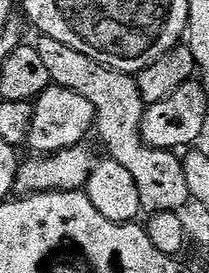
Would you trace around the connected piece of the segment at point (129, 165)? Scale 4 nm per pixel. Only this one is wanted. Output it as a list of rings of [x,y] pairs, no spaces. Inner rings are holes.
[[[40,35],[35,38],[34,44],[38,55],[42,55],[45,67],[50,70],[52,84],[78,91],[82,99],[90,99],[90,107],[94,107],[96,116],[95,136],[104,140],[107,156],[130,171],[138,187],[141,210],[149,214],[180,213],[183,205],[190,201],[184,163],[175,152],[155,149],[142,139],[140,124],[146,106],[136,86],[135,76],[99,65],[94,59],[82,55],[82,51],[74,51],[74,47],[66,47],[66,43],[58,43],[58,39]]]

